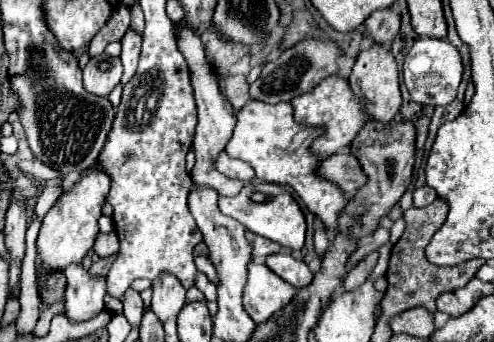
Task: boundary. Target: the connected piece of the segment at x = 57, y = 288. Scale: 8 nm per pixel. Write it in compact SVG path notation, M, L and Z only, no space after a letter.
M54 273L52 277L44 275L44 279L38 279L38 285L42 285L46 289L42 295L42 303L48 307L48 305L52 305L64 297L66 277L62 273Z

